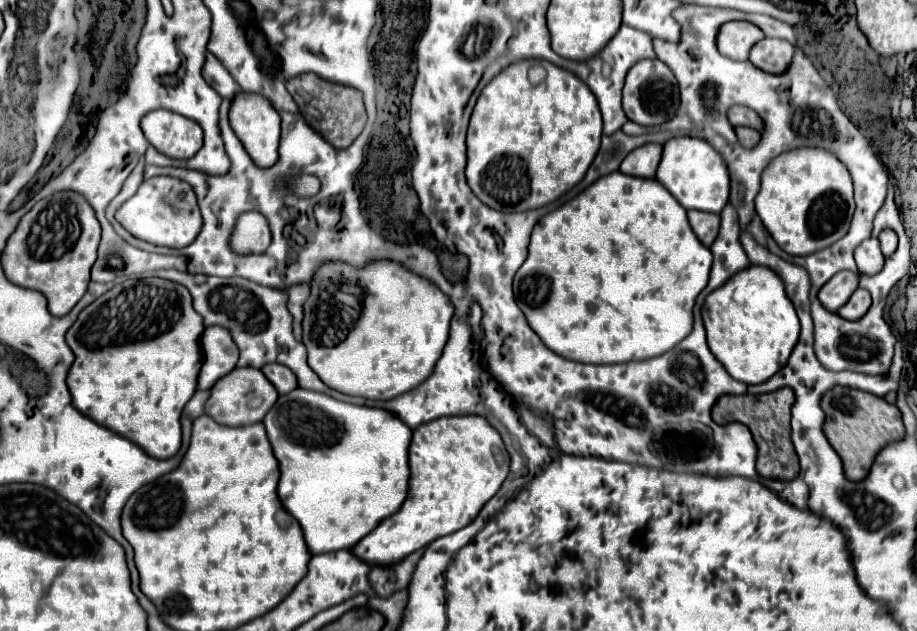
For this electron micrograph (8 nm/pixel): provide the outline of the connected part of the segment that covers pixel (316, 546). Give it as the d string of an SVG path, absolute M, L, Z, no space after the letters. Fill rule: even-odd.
M296 388L278 398L266 414L264 426L280 462L278 496L282 506L300 522L312 554L350 550L370 534L382 518L392 516L408 494L408 446L412 430L392 412L382 408L354 406L332 396Z

